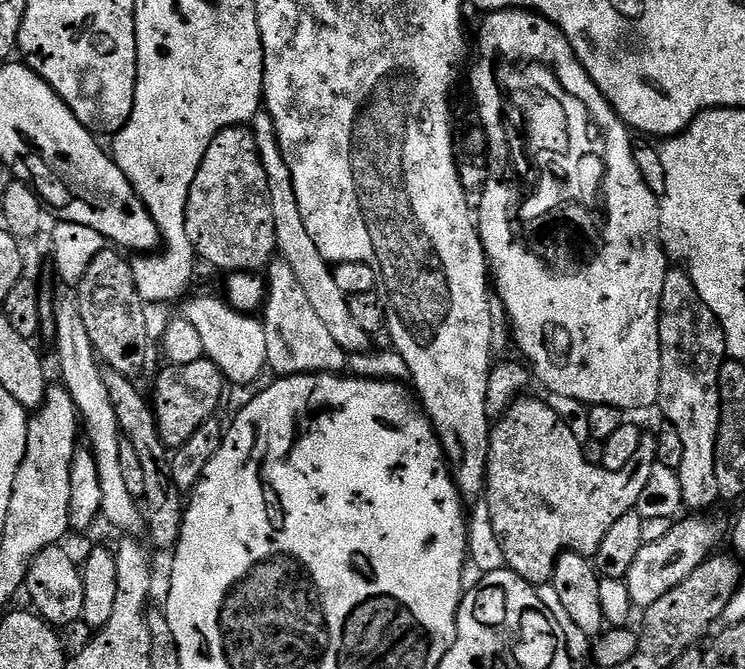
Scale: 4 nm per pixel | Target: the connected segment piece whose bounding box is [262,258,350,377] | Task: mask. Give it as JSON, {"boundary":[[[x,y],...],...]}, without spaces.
{"boundary":[[[276,258],[267,265],[267,272],[262,323],[266,330],[268,368],[276,371],[277,377],[311,376],[317,372],[343,373],[350,360],[349,353],[344,352],[338,342],[334,342],[328,327],[318,319],[318,313],[298,284],[294,270],[290,270],[285,260]]]}

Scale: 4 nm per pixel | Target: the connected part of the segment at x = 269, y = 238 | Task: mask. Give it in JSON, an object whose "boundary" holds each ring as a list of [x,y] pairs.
{"boundary":[[[251,127],[224,128],[210,142],[202,158],[202,166],[198,166],[198,174],[194,174],[194,182],[190,186],[186,206],[186,235],[190,237],[197,257],[203,263],[205,260],[216,268],[225,268],[228,274],[259,273],[277,255],[274,210],[270,210],[268,179]]]}

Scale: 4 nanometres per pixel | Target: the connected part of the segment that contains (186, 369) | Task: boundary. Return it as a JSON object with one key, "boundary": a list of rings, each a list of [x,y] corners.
{"boundary":[[[207,358],[187,366],[167,365],[156,380],[152,405],[156,414],[156,425],[165,445],[177,450],[188,441],[201,424],[218,411],[226,381],[221,370]]]}

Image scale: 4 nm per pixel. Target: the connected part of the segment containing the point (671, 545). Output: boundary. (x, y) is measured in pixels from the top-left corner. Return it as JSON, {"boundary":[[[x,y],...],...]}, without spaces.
{"boundary":[[[708,518],[692,519],[696,520],[681,519],[676,522],[681,524],[673,523],[671,525],[673,528],[665,536],[658,537],[653,544],[644,542],[638,550],[637,557],[626,577],[630,598],[637,609],[645,610],[665,597],[670,590],[674,590],[676,586],[686,581],[694,570],[702,566],[704,560],[717,551],[716,543],[720,540],[719,526],[712,520],[704,520]]]}

